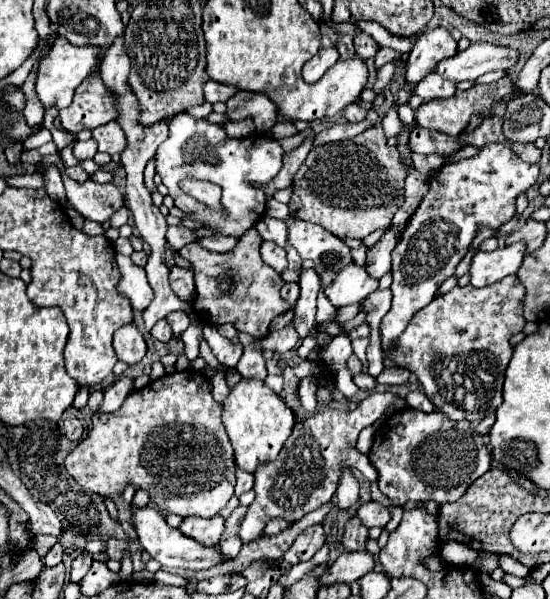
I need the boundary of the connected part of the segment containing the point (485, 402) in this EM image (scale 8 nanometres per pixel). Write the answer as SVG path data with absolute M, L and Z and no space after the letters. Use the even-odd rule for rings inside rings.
M516 275L482 289L454 287L420 309L400 339L394 339L394 349L382 349L382 355L416 373L428 399L448 419L482 421L502 405L504 371L512 357L510 337L526 325L522 301L524 287Z

